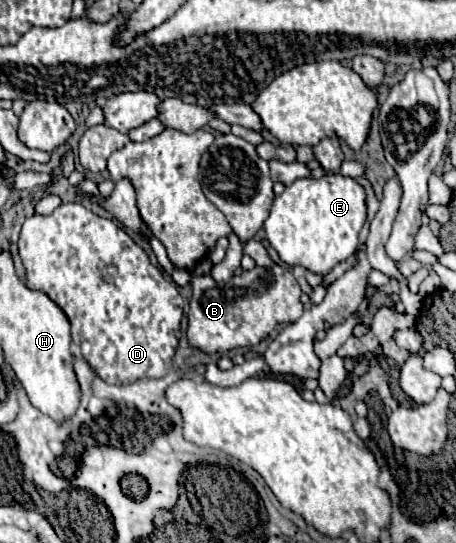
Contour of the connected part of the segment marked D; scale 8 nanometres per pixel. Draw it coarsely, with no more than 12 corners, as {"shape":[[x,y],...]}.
{"shape":[[82,203],[24,221],[26,287],[102,381],[170,371],[184,301]]}

